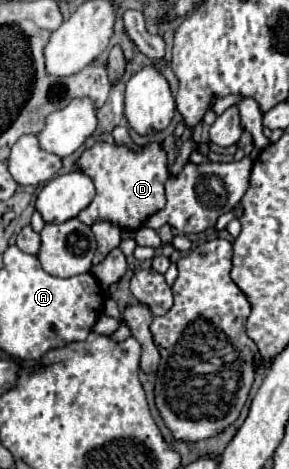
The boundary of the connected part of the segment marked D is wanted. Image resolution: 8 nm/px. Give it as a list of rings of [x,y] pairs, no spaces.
[[[97,142],[93,148],[85,150],[79,158],[77,166],[93,180],[97,188],[97,196],[81,216],[77,216],[83,224],[93,224],[99,220],[107,220],[121,228],[137,230],[141,222],[161,210],[165,206],[165,180],[169,176],[167,170],[167,156],[159,144],[147,144],[143,152],[135,154],[125,146],[111,146],[105,142]]]

